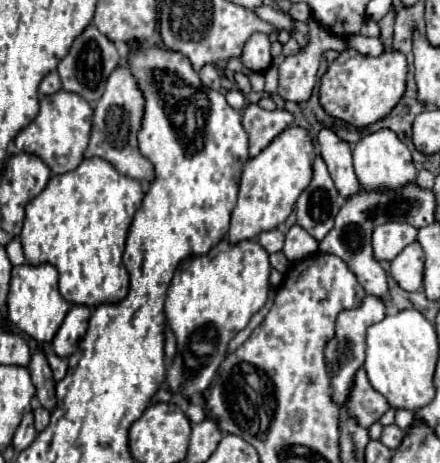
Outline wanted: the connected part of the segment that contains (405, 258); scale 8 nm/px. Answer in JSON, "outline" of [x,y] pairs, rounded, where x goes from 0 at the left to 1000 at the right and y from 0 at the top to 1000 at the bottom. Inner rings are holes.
{"outline":[[[950,523],[923,531],[891,566],[886,592],[909,613],[909,622],[927,631],[959,626],[959,587],[964,587],[964,544]]]}

